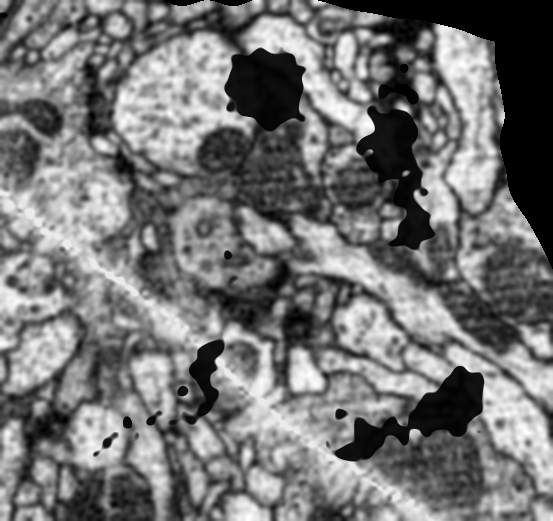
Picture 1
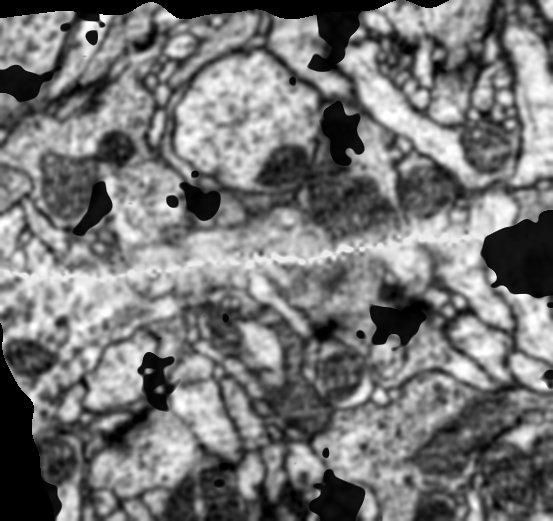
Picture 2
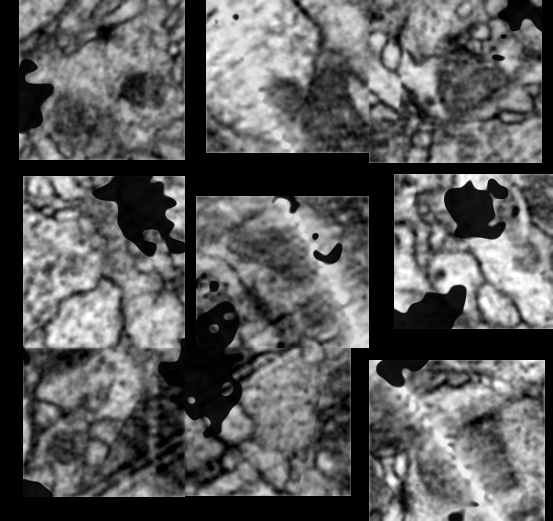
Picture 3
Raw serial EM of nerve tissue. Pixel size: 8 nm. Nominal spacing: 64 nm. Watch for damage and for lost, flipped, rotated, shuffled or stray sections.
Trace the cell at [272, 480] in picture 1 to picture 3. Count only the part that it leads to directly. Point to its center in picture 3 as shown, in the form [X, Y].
[275, 469]

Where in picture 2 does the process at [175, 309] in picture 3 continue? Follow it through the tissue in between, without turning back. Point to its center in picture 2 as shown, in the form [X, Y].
[193, 394]

